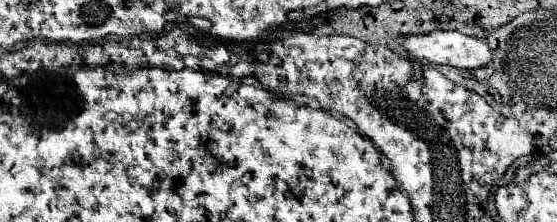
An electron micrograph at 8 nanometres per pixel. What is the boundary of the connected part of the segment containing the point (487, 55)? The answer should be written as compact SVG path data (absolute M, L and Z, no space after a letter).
M433 31L429 35L403 37L399 41L409 55L417 59L457 69L481 69L493 61L493 49L489 49L485 41L459 31Z

